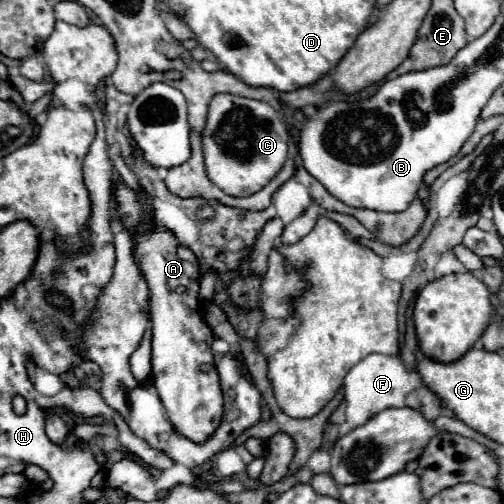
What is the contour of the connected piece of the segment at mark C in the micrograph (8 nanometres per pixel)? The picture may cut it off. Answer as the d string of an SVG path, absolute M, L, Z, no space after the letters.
M220 93L208 105L202 151L208 179L226 195L248 197L282 169L288 157L288 127L282 115L264 101Z

